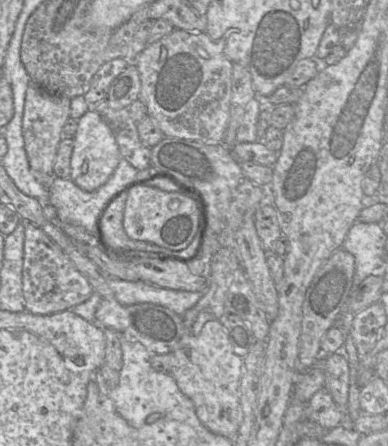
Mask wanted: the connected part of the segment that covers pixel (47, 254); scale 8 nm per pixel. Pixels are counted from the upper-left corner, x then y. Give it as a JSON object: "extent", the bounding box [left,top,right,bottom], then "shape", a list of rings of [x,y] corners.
{"extent":[22,221,94,314],"shape":[[[24,221],[22,290],[25,311],[33,314],[53,314],[70,310],[88,300],[94,289],[77,270],[62,249],[38,226]]]}

